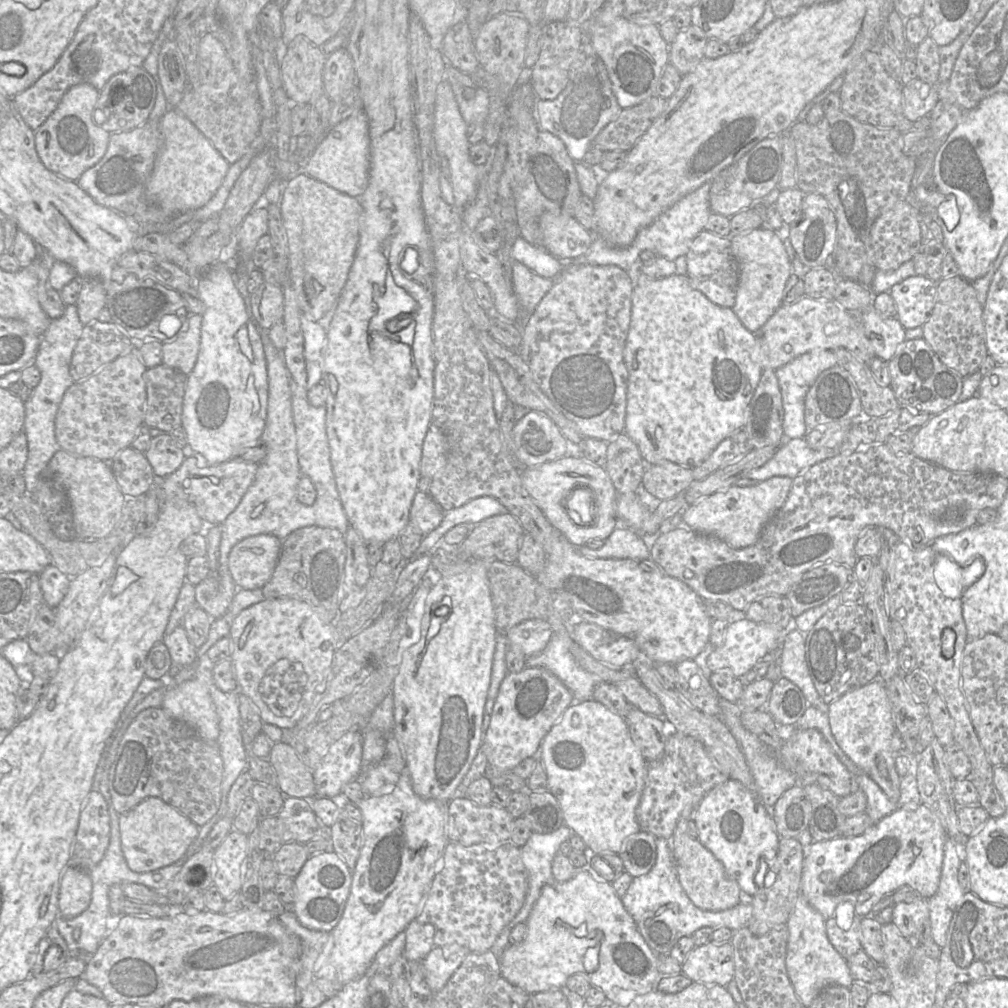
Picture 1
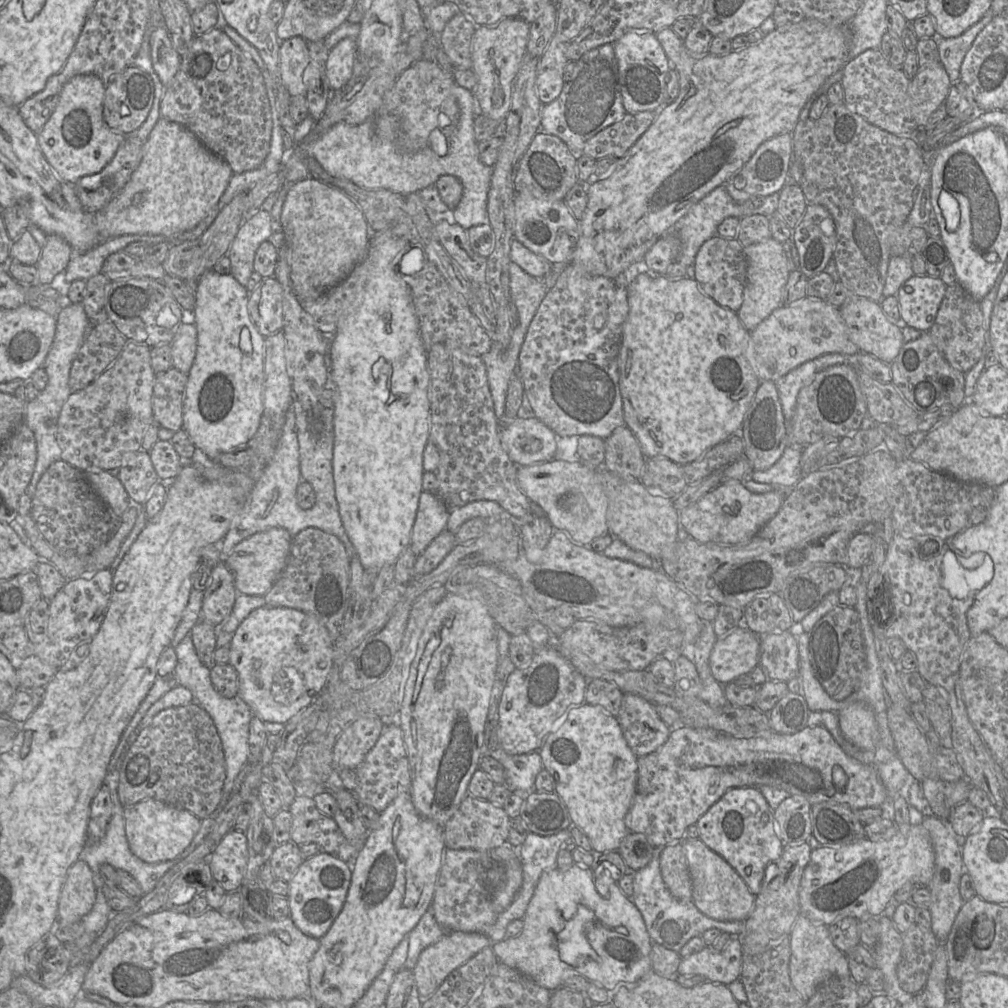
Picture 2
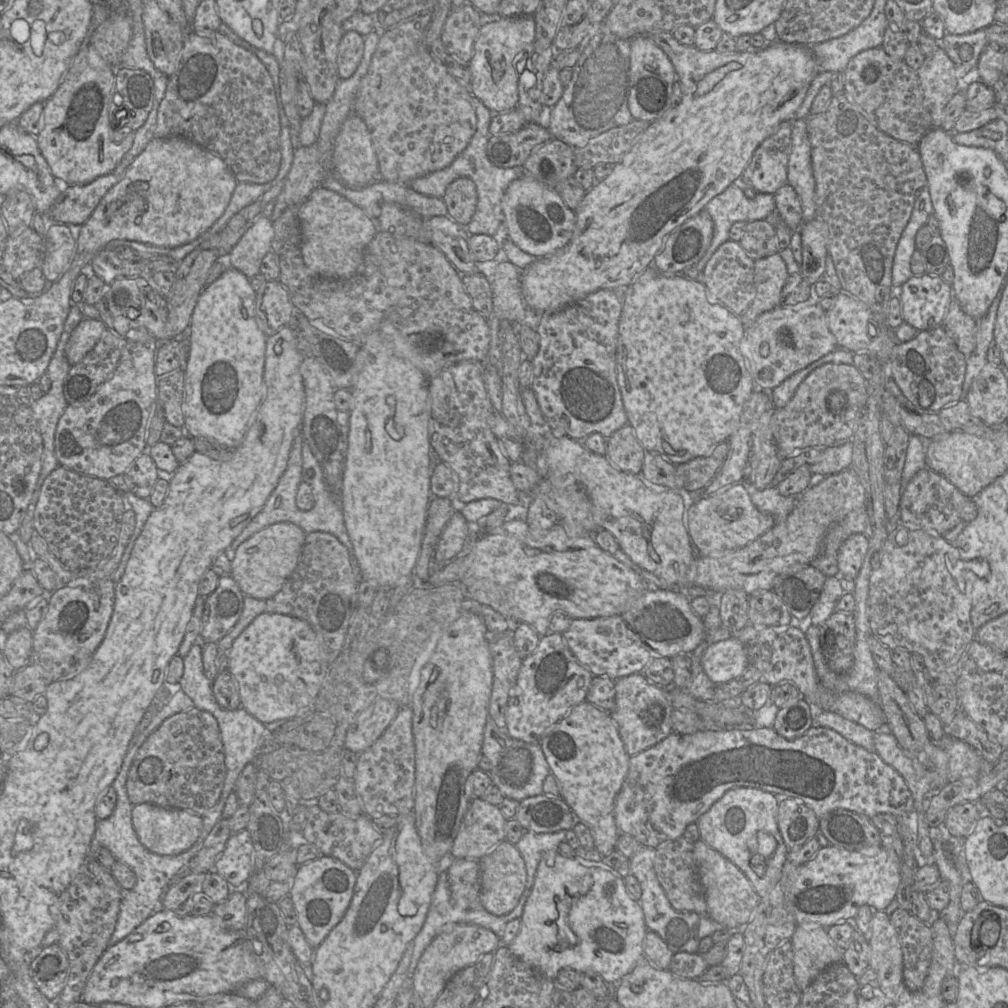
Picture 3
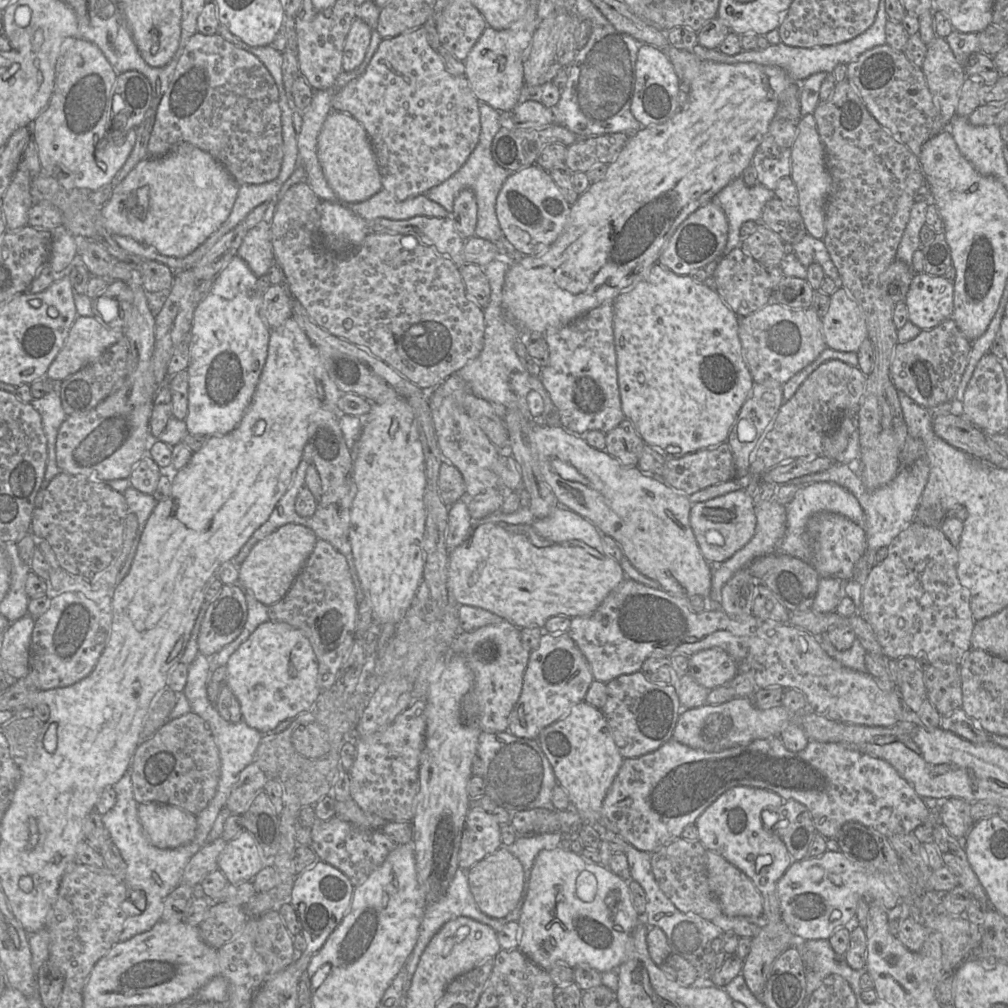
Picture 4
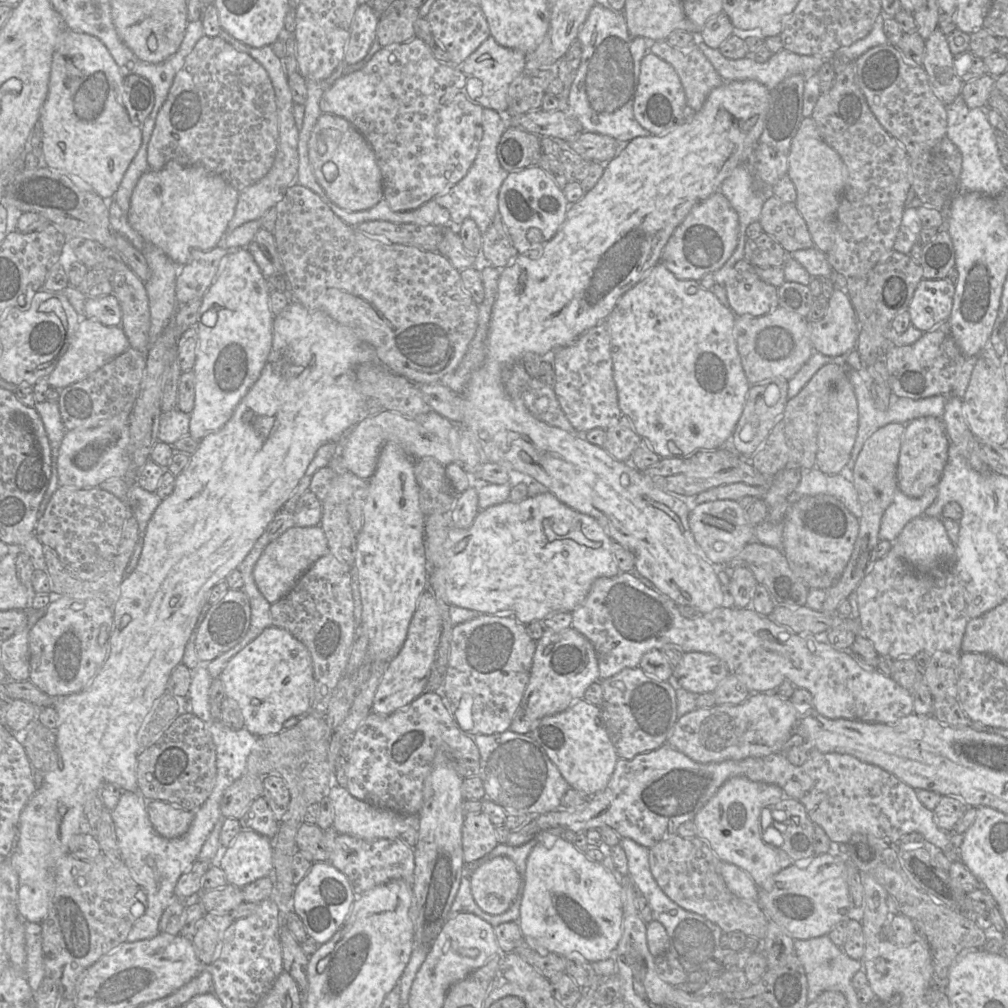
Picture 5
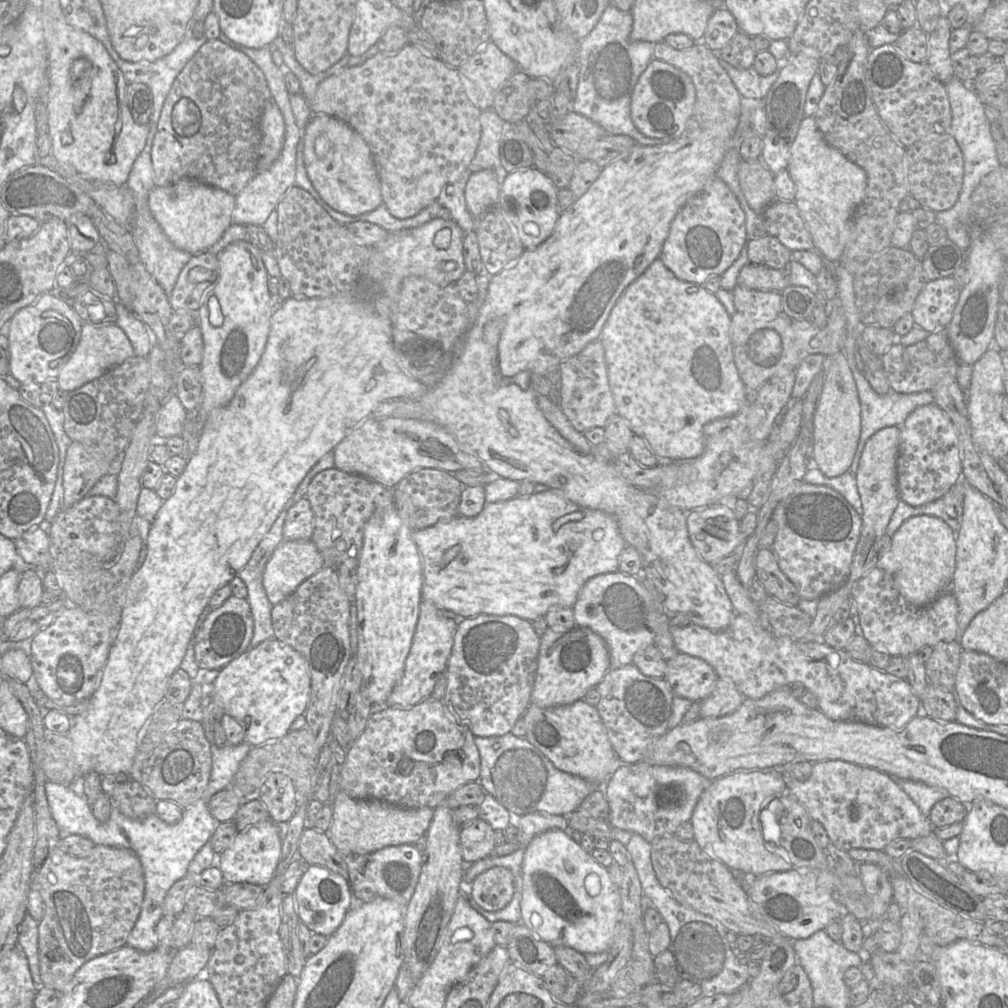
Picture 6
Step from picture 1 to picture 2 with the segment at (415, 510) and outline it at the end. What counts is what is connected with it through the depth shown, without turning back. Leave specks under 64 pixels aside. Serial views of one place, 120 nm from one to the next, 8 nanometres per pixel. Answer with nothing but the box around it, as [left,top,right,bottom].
[410,492,450,556]

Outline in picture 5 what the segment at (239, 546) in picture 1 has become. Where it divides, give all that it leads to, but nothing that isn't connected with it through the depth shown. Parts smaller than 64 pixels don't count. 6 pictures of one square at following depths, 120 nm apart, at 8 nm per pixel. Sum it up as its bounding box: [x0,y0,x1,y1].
[253,525,328,604]

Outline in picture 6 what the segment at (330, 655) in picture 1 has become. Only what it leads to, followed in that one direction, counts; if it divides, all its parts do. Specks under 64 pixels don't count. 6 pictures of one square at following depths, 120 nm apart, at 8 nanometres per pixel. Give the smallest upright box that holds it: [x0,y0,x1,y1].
[209,638,311,746]

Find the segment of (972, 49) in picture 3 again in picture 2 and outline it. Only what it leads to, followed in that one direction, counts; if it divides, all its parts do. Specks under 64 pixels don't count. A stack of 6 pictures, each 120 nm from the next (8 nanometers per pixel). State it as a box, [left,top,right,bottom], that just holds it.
[938,10,995,81]

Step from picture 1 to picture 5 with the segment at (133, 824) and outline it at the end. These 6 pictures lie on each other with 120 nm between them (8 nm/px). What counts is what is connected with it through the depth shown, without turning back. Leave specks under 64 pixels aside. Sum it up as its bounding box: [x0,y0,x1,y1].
[147,800,194,839]

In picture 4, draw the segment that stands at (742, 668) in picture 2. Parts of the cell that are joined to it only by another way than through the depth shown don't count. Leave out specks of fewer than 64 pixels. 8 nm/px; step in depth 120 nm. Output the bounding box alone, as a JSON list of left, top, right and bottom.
[688,648,737,690]

